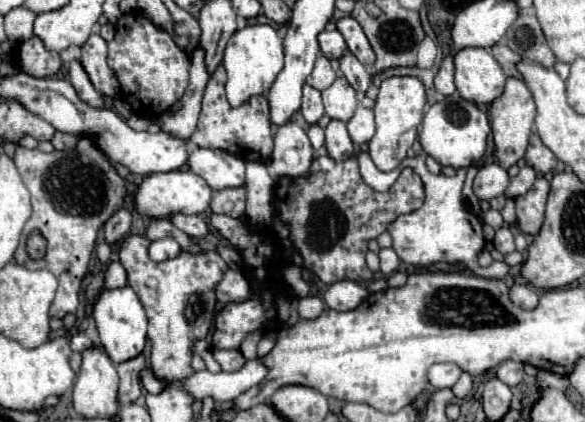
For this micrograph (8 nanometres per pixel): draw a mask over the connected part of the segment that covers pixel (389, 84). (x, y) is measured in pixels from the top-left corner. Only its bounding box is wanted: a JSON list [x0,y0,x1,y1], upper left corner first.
[369,76,427,172]

